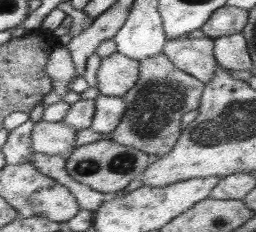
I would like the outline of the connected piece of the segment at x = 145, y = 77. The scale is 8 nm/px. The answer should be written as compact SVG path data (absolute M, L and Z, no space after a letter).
M163 53L143 58L139 64L139 79L122 100L125 113L117 128L110 134L111 139L125 146L142 150L150 156L169 154L182 133L181 118L200 106L205 84L177 70Z

